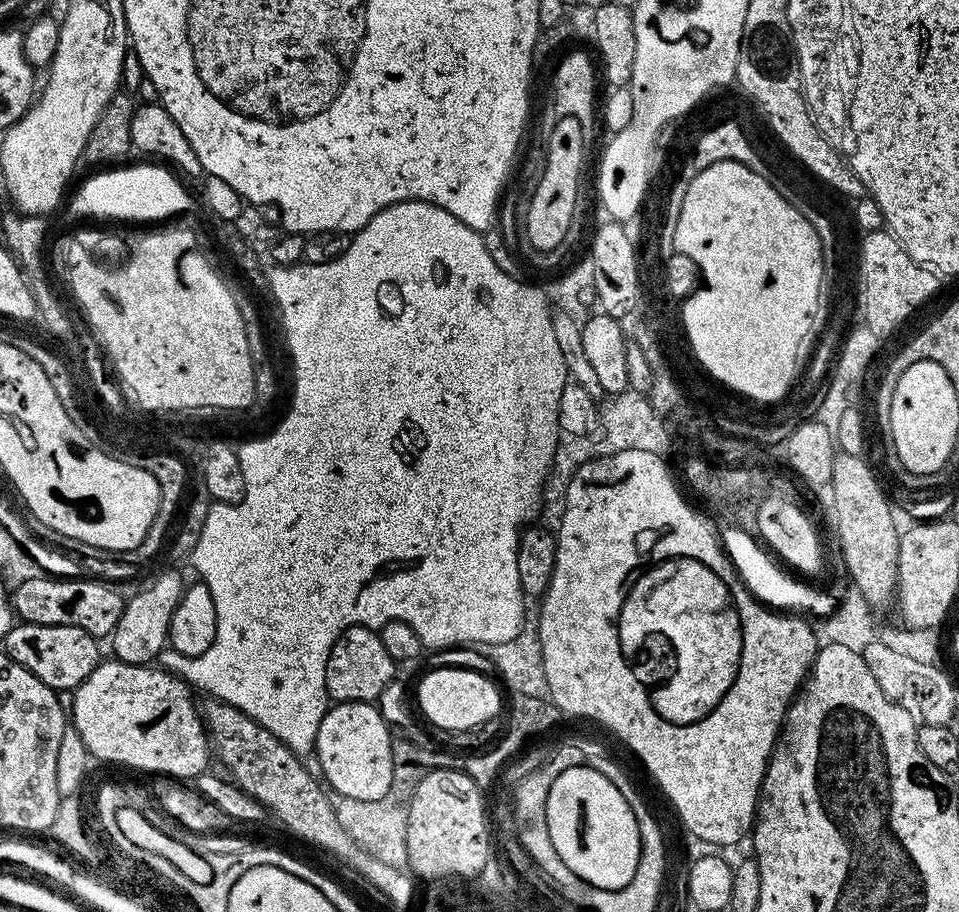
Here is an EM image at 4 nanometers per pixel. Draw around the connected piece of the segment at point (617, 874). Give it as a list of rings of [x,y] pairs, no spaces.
[[[599,768],[560,769],[546,798],[546,822],[558,858],[562,858],[562,862],[573,871],[577,881],[585,880],[588,883],[586,885],[593,889],[617,889],[626,886],[634,878],[640,858],[640,822],[630,806],[626,806],[626,798],[618,794],[614,782],[603,776]]]

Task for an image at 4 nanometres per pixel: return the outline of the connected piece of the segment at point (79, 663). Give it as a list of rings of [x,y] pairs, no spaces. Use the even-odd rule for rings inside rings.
[[[17,623],[2,638],[3,651],[8,653],[18,666],[26,666],[30,674],[42,678],[46,686],[57,690],[75,690],[101,663],[97,637],[86,634],[78,626],[38,626]]]

